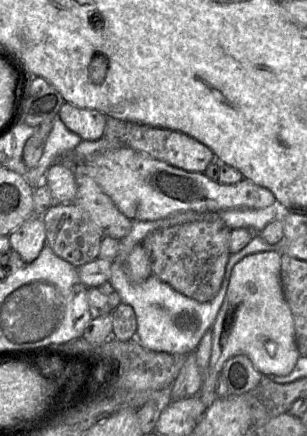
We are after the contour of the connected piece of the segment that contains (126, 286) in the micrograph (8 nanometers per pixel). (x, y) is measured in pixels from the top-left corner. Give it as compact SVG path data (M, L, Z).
M258 234L254 236L244 249L231 254L221 288L217 295L209 302L199 302L189 298L177 292L154 275L149 276L141 283L133 283L129 280L127 272L125 272L125 265L121 264L119 256L116 256L112 261L109 283L119 294L121 302L131 306L135 312L137 332L132 340L138 341L144 348L155 352L184 355L194 353L203 336L212 328L215 322L225 299L234 267L249 255L264 251L280 251L281 244L269 244Z

